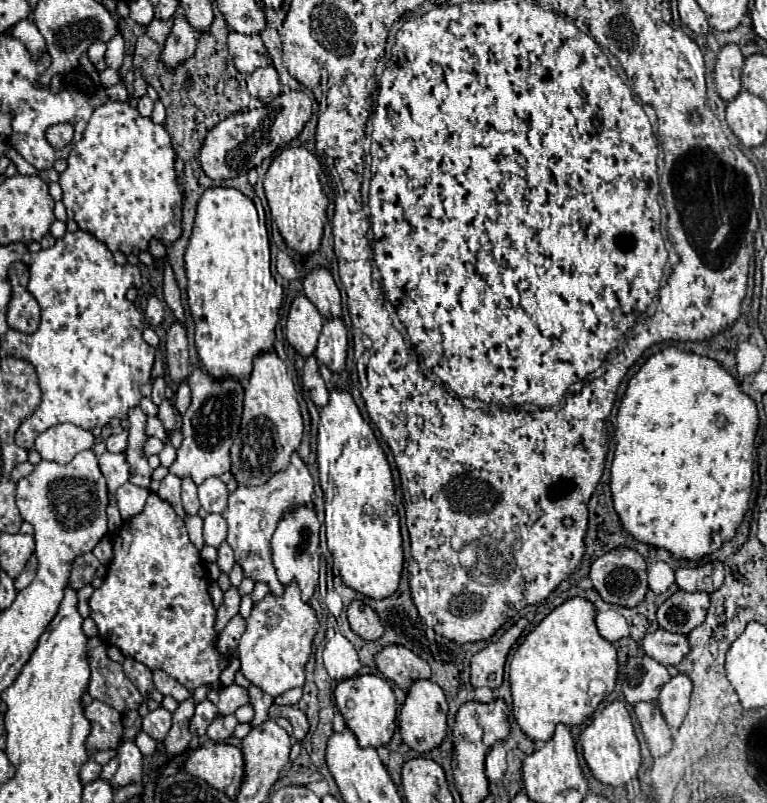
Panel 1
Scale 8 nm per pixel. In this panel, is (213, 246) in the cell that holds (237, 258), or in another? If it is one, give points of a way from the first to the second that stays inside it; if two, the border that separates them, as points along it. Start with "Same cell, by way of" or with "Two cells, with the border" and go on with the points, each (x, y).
Same cell, by way of (225, 251)

